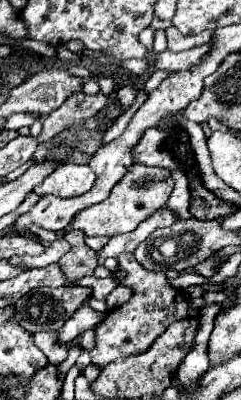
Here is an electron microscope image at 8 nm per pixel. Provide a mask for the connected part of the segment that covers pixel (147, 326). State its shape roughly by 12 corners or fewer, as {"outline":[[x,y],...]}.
{"outline":[[118,256],[132,290],[96,328],[92,364],[146,352],[194,316],[164,272]]}

